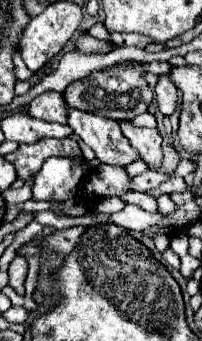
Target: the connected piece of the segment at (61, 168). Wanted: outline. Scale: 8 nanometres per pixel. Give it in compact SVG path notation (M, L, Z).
M64 156L48 158L36 174L32 188L34 200L70 200L76 194L82 176L100 164L97 158L85 164L78 164L78 160Z

